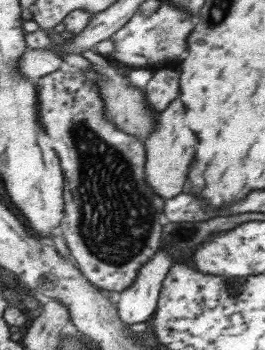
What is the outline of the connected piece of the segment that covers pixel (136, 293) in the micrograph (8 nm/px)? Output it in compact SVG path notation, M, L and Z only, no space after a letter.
M163 249L154 252L152 258L142 264L133 284L118 293L115 305L122 322L129 325L150 320L156 310L162 281L172 264L171 255Z

